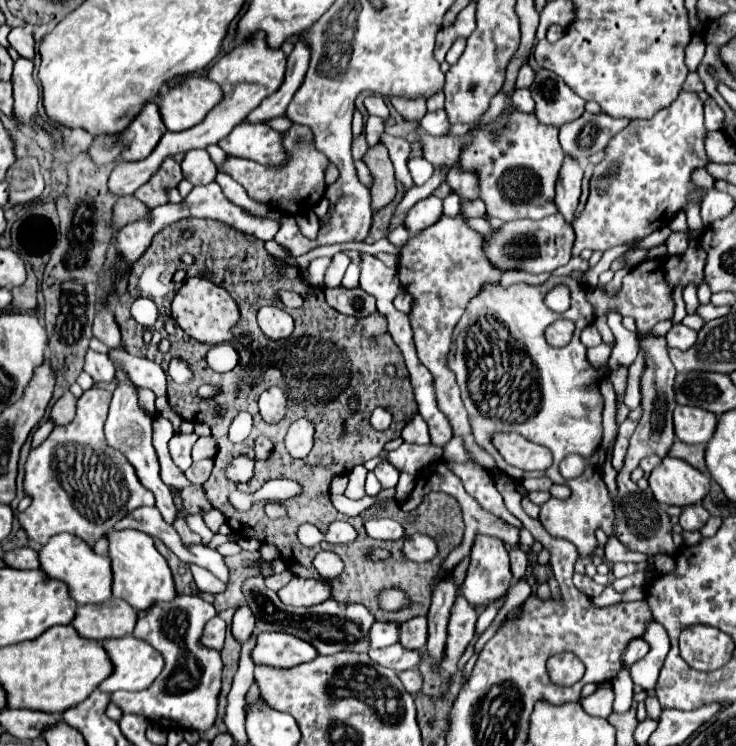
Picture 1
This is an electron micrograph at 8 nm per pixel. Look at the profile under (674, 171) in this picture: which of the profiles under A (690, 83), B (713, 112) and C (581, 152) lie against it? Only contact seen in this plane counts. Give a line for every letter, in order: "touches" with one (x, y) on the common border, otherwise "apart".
A: touches (690, 91)
B: touches (703, 117)
C: touches (616, 133)

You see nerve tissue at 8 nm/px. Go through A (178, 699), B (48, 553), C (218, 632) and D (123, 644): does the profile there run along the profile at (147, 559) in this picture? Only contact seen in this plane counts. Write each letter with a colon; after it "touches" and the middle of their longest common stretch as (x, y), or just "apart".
A: touches (155, 603)
B: touches (112, 574)
C: apart
D: apart

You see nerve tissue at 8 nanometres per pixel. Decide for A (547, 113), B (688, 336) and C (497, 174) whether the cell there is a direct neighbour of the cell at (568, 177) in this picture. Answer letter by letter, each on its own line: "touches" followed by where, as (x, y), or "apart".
A: apart
B: apart
C: touches (555, 186)

